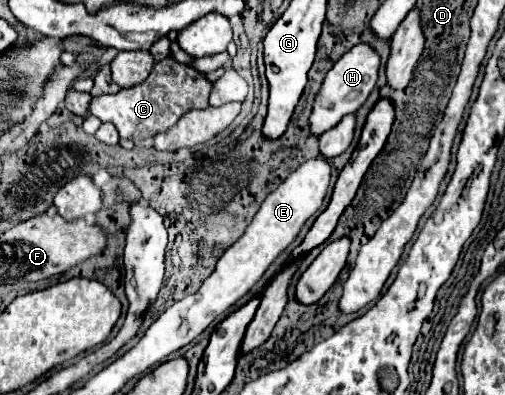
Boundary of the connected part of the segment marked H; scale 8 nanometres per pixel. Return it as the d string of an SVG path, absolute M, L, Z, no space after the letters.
M358 44L350 48L324 76L324 82L314 98L312 114L310 114L310 134L320 136L326 130L334 128L346 114L356 112L372 92L376 80L378 80L378 66L380 66L380 56L368 46L368 44Z

